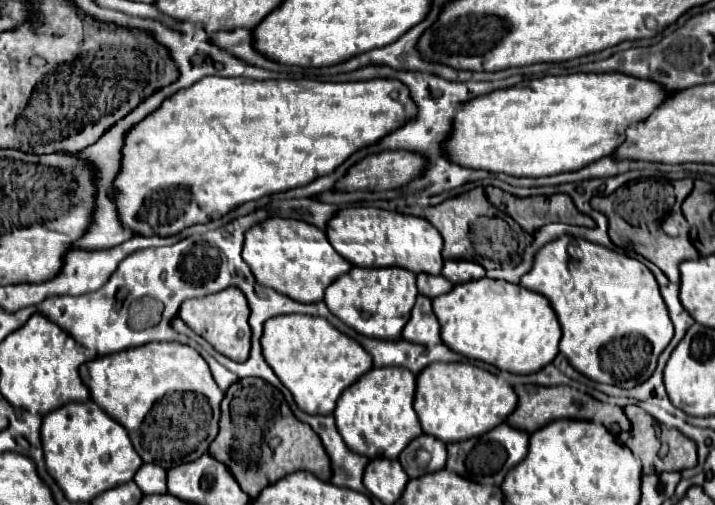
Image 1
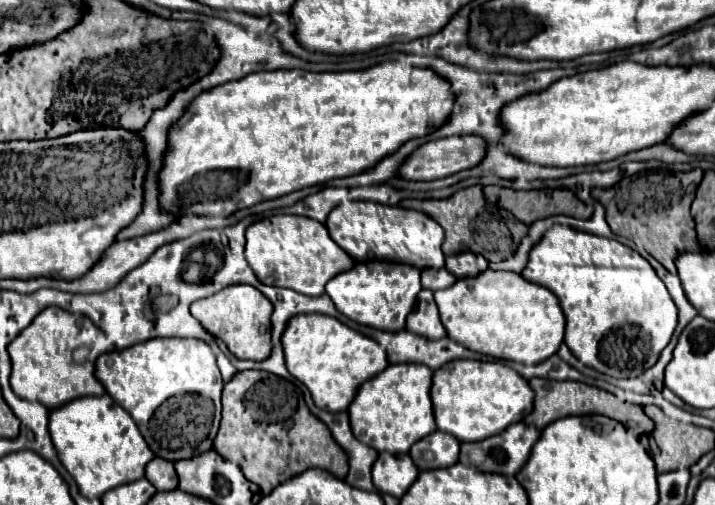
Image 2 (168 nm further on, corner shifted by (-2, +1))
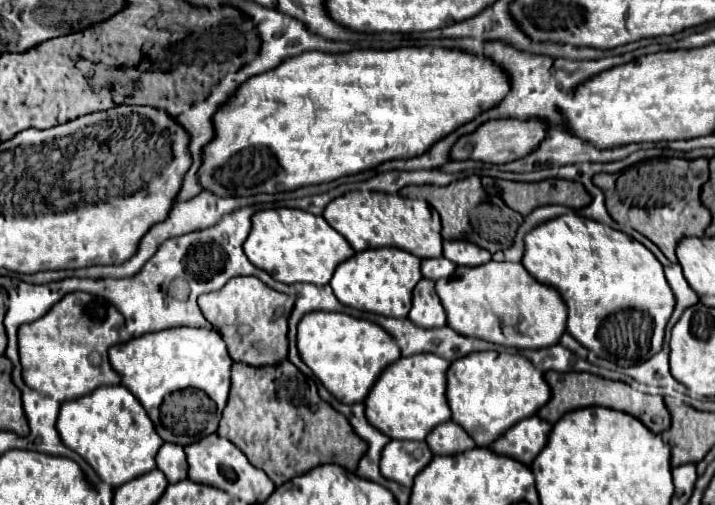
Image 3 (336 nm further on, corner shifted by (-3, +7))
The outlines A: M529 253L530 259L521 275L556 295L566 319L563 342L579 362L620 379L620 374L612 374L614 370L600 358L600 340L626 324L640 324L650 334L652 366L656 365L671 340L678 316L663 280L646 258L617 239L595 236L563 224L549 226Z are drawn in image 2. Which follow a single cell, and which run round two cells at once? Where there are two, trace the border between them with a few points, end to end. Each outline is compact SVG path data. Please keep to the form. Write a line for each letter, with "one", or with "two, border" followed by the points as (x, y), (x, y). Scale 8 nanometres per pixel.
A: one

